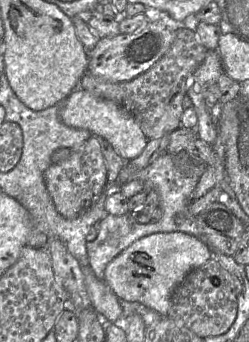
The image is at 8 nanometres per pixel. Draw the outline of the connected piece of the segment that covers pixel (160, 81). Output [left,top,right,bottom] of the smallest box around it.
[79,24,207,140]

